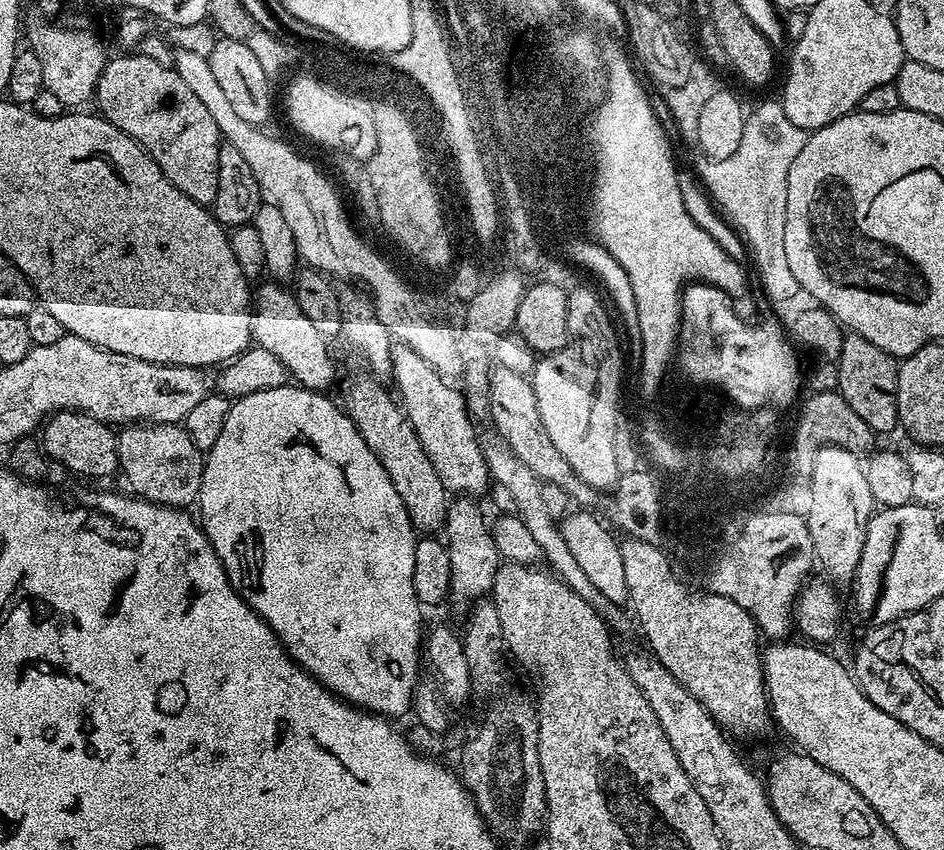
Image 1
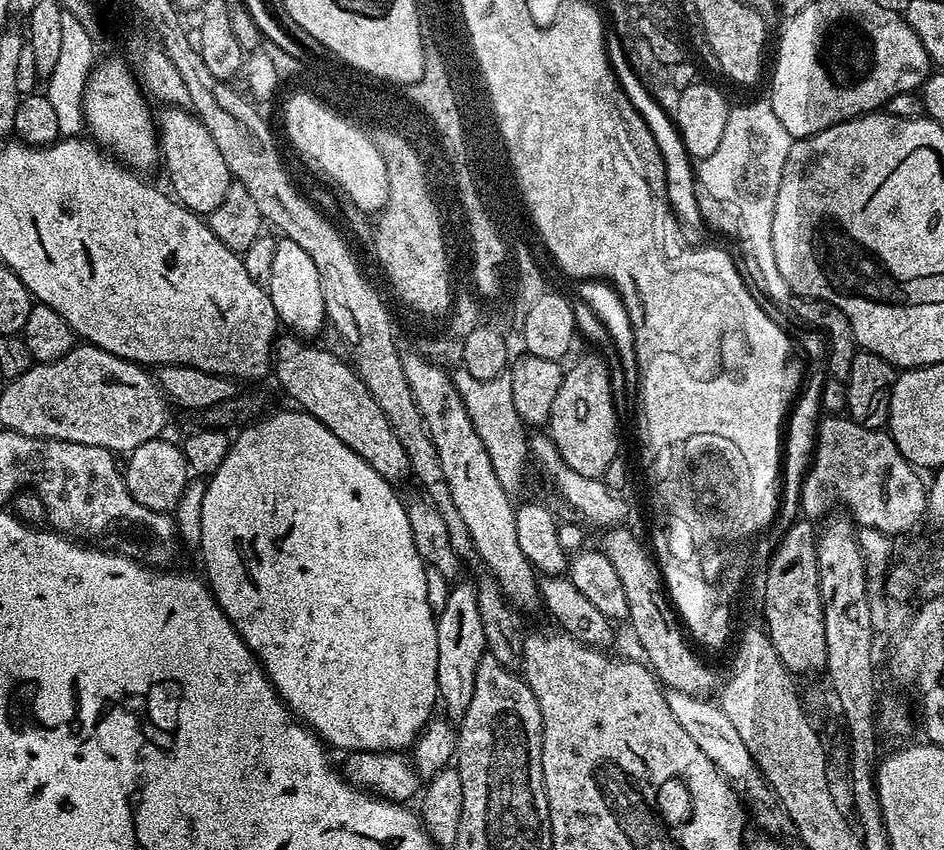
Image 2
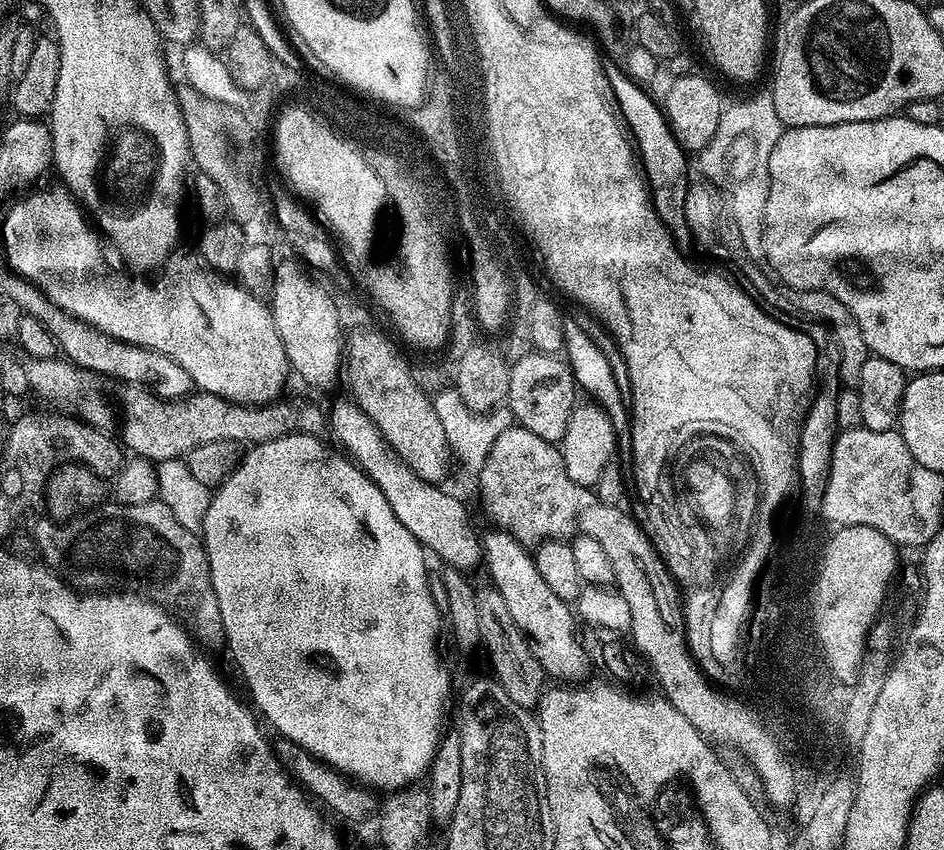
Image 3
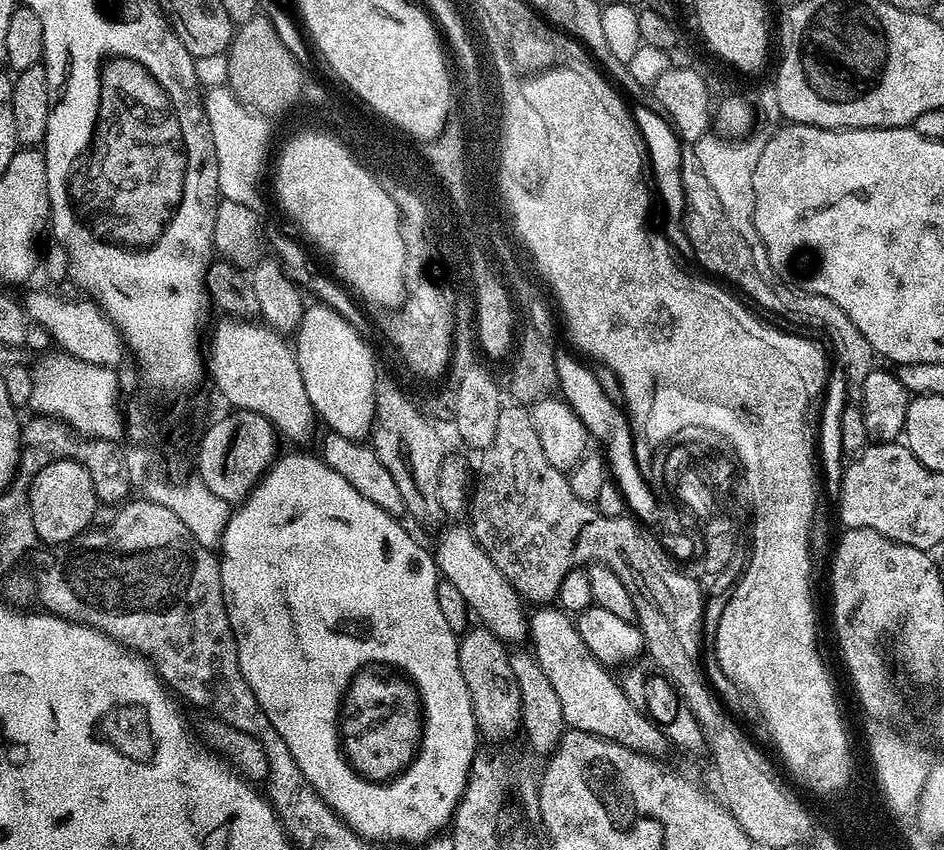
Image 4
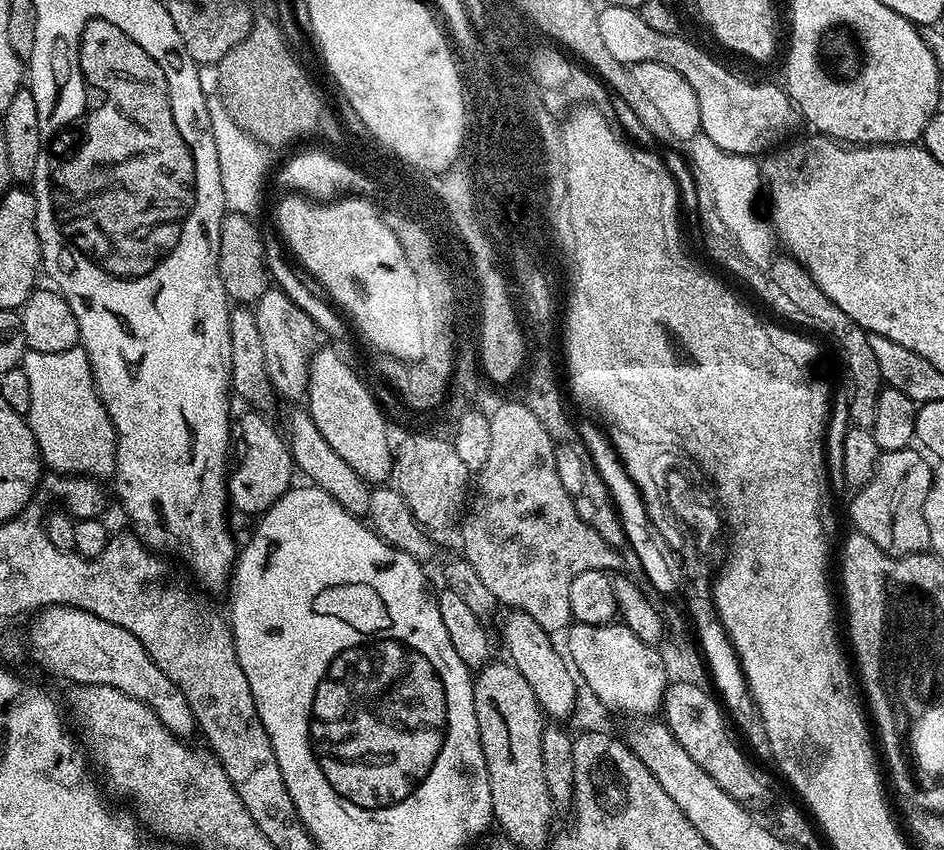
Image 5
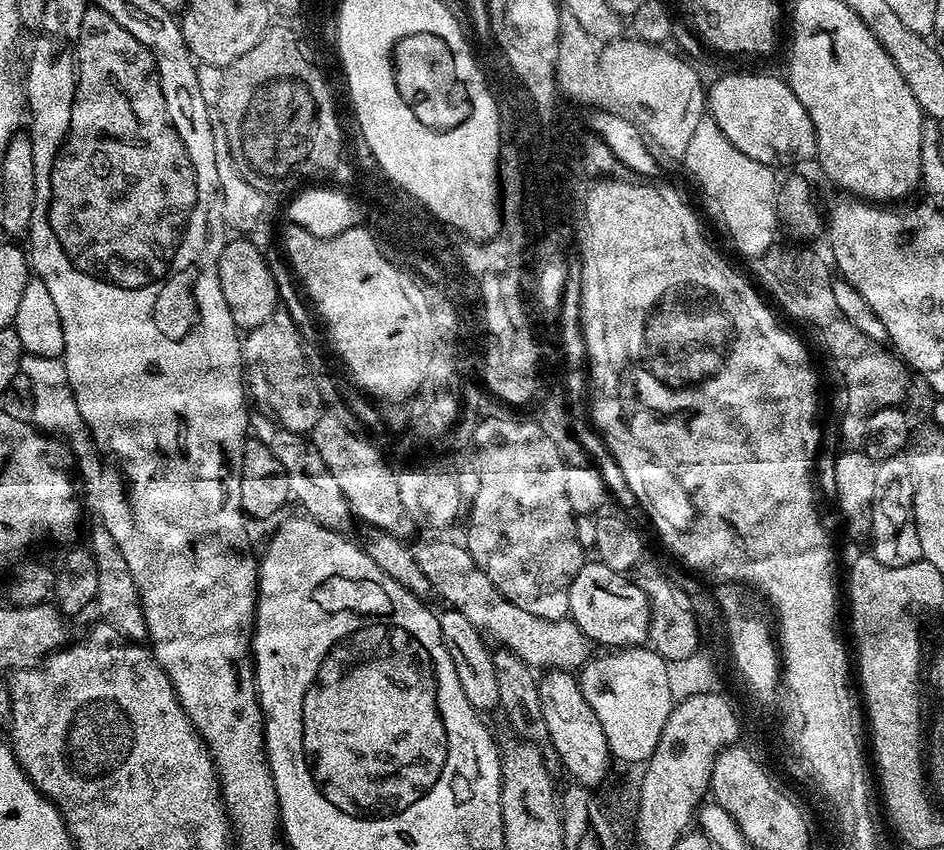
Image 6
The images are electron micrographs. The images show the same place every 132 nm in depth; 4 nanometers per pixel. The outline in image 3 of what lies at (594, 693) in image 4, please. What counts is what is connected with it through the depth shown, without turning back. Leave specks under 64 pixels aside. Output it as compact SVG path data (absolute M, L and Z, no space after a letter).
M492 530L489 536L485 535L482 540L482 558L487 564L491 587L498 589L502 594L502 599L506 601L506 607L510 609L510 618L520 628L520 633L528 640L528 645L532 647L534 658L544 667L545 673L552 676L556 682L580 682L588 672L588 652L584 649L584 644L580 641L580 636L576 633L577 617L570 607L569 601L558 598L558 594L553 594L550 586L542 579L542 574L538 574L538 566L533 553L525 545L519 544L508 532Z

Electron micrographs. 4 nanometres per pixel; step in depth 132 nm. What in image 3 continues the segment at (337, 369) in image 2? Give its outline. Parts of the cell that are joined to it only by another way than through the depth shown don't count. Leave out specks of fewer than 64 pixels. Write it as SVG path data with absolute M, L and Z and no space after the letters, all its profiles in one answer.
M351 399L340 400L330 408L330 432L336 435L348 447L347 455L360 469L374 481L378 490L386 494L390 510L414 534L418 543L423 544L429 553L432 552L445 565L469 570L482 560L482 536L476 533L472 520L468 517L468 508L456 496L443 492L439 483L424 481L399 459L393 452L378 426L364 413L359 405Z

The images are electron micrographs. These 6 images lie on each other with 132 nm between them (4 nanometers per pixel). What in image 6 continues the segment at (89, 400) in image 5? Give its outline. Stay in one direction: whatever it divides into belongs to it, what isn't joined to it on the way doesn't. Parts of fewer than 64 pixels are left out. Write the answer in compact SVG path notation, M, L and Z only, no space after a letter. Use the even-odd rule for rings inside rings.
M23 353L20 357L20 373L30 378L34 397L34 414L31 419L33 425L46 434L56 434L66 439L79 470L86 476L95 477L100 470L99 452L93 442L92 433L85 426L85 420L78 411L63 361ZM99 518L93 519L88 534L88 548L95 558L98 574L98 586L94 601L87 609L87 615L96 616L97 621L114 626L125 639L133 643L141 643L147 639L148 627L145 624L144 612L140 606L140 598L134 580L130 575L129 567L126 566L126 558L122 555L122 550L115 544L115 539L111 537L110 530L107 530L103 521Z

